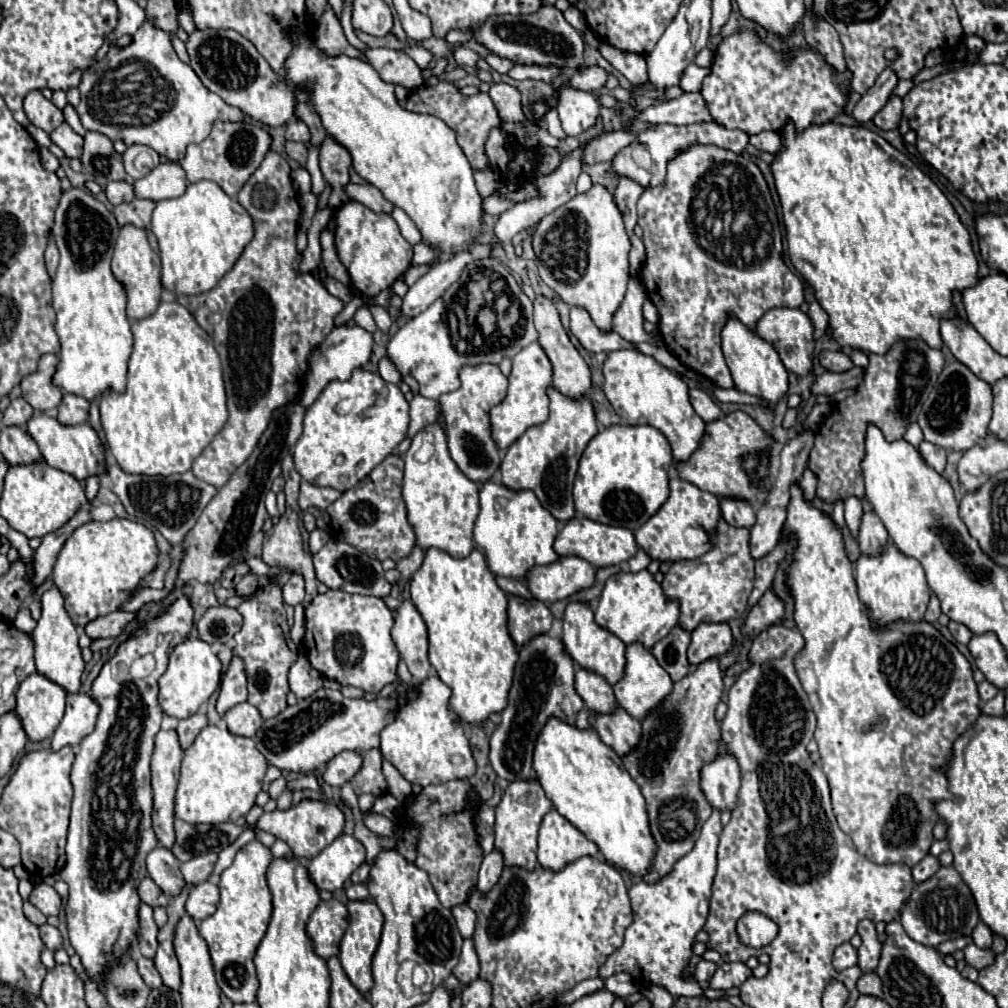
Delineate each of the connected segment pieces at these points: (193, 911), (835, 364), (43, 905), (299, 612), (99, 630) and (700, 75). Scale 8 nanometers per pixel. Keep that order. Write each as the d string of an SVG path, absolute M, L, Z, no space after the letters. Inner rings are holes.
M214 881L194 885L190 889L190 895L188 895L188 901L186 901L186 913L196 923L200 923L216 911L218 901L220 901L220 893L218 893L218 885Z
M822 351L818 355L818 359L820 359L822 367L826 367L828 371L836 371L836 373L848 371L848 369L854 367L852 361L850 361L850 357L844 351Z
M40 883L34 887L34 891L30 895L30 903L36 905L44 915L58 915L60 905L62 905L54 887L50 887L46 883Z
M296 605L294 609L296 609L296 613L294 613L294 627L290 631L290 637L300 647L302 639L304 639L304 605Z
M114 611L110 615L102 615L102 617L96 617L94 621L86 623L84 627L84 633L90 637L90 639L106 639L106 637L116 637L128 621L132 621L136 617L136 613L122 613L122 611Z
M688 65L682 75L680 75L680 89L684 93L692 93L692 91L700 91L702 87L702 79L710 73L710 69L704 69L704 67L698 67L698 65Z

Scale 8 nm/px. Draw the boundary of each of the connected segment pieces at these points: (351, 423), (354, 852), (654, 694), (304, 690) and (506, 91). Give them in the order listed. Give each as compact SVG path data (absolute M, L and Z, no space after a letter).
M354 369L348 381L330 381L308 407L304 431L292 451L296 471L312 485L346 491L398 447L406 437L408 421L408 403L398 385L386 383L378 373Z
M340 835L328 845L318 857L310 859L308 875L316 889L336 891L344 887L352 871L358 869L366 859L364 845L352 835Z
M642 643L626 645L624 675L614 685L614 695L616 695L616 701L620 707L630 711L630 715L634 715L636 719L642 719L642 715L646 715L646 711L654 709L670 693L670 687L672 687L670 675L658 665L658 661L650 649L646 649Z
M298 653L298 659L290 665L288 683L290 683L290 691L296 695L296 699L306 699L322 687L324 677L310 665L310 661L304 653Z
M492 83L488 91L490 99L498 107L498 113L504 121L524 121L526 115L522 111L522 95L516 87L508 83Z

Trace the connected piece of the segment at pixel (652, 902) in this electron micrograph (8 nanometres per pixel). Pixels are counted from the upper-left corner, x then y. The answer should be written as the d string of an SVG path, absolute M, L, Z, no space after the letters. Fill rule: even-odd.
M712 809L712 815L708 817L708 821L702 825L702 833L694 843L694 849L690 853L686 853L682 859L678 859L672 867L672 871L664 877L660 877L654 883L646 883L646 881L636 881L630 889L630 901L632 901L632 911L634 911L634 921L632 925L626 929L624 933L624 945L620 949L616 949L606 963L600 967L600 979L606 981L608 977L612 977L614 973L630 973L632 979L636 983L640 983L642 987L654 983L654 985L662 985L664 989L668 989L672 993L672 997L678 995L702 995L702 987L698 985L698 981L694 977L690 979L682 979L682 971L688 965L690 957L692 957L692 945L694 945L694 937L696 933L704 927L706 917L708 917L708 905L710 905L710 895L712 895L712 881L716 875L716 849L718 849L718 837L720 837L720 811Z

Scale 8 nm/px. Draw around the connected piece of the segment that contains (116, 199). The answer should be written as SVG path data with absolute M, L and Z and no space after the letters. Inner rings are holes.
M118 181L118 183L108 183L106 189L104 189L108 201L112 205L118 205L118 203L124 203L124 201L132 201L134 199L134 189L130 187L128 181Z

